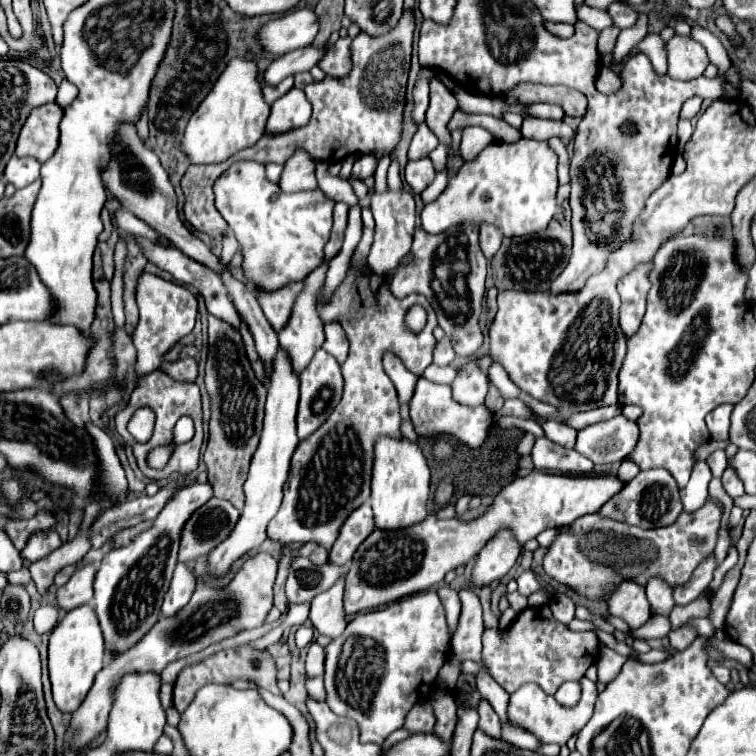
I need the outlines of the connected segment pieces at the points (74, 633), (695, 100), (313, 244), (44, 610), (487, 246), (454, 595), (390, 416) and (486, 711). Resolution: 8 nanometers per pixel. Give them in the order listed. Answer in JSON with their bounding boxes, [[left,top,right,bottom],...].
[[48,604,106,714],[680,96,703,119],[214,162,336,290],[33,606,59,633],[480,222,504,260],[438,586,460,630],[268,268,438,548],[478,700,502,738]]

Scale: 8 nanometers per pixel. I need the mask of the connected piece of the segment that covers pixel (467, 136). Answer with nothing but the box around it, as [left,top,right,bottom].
[460,126,498,160]

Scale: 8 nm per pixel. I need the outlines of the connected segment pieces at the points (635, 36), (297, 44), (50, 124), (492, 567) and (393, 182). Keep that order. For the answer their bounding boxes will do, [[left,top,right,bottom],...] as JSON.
[[606,14,648,68],[258,8,318,56],[16,104,64,162],[472,530,522,588],[388,158,402,192]]

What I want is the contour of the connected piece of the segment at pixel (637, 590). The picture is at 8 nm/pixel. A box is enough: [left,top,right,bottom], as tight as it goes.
[608,582,650,630]

